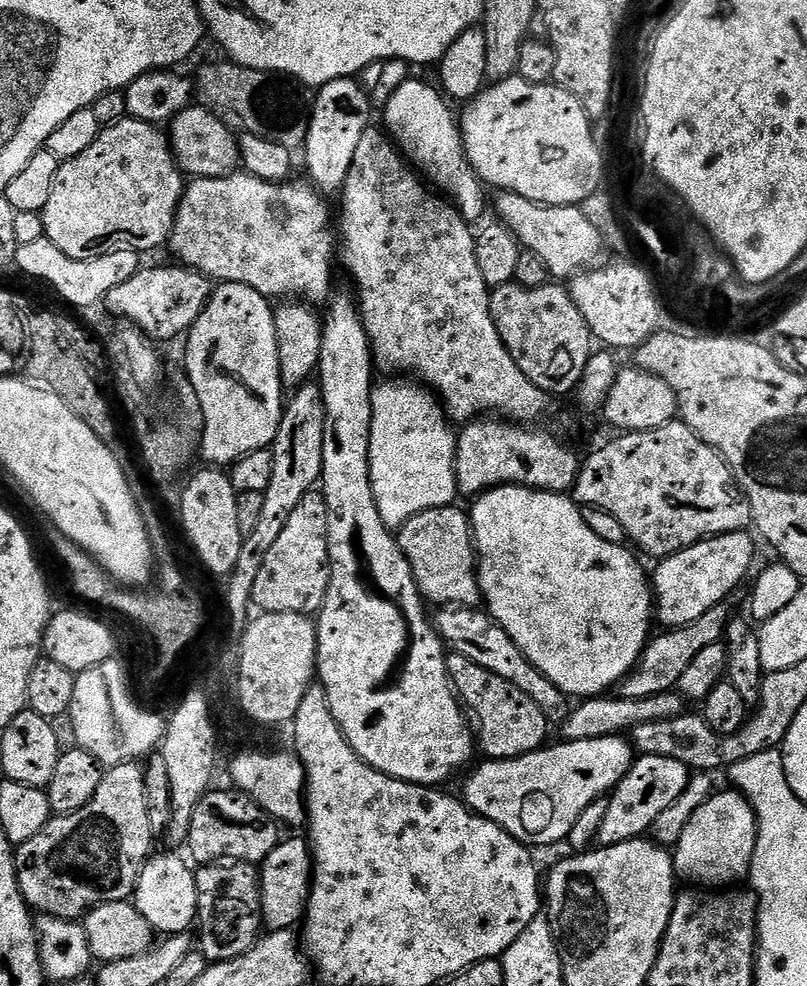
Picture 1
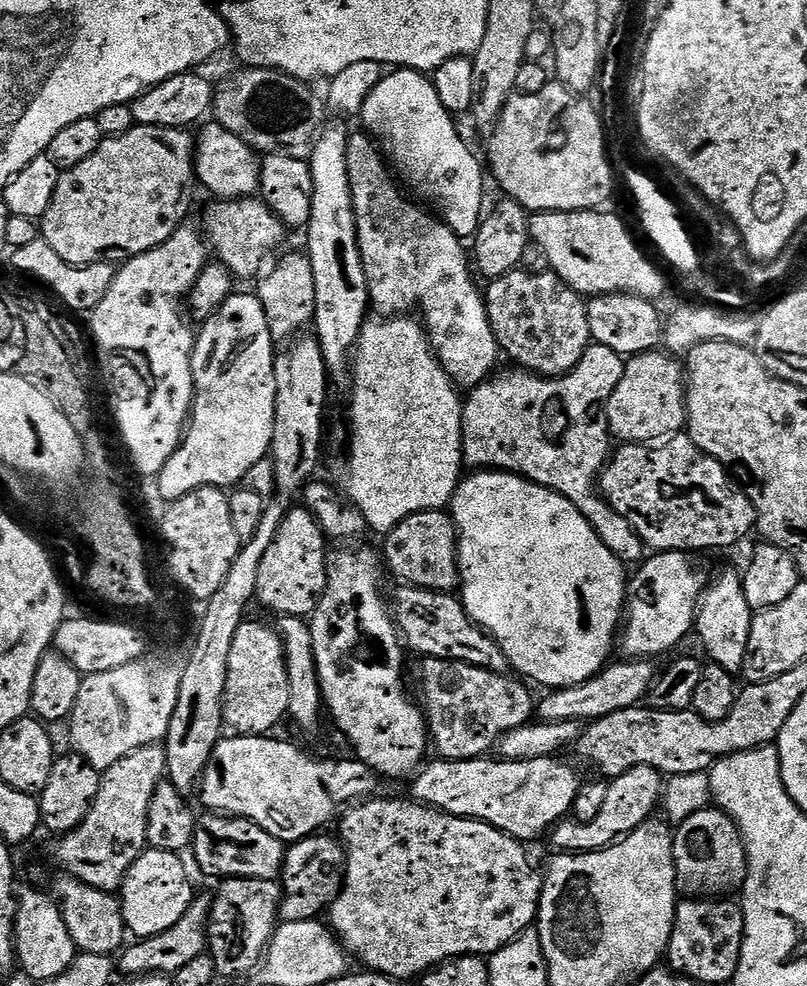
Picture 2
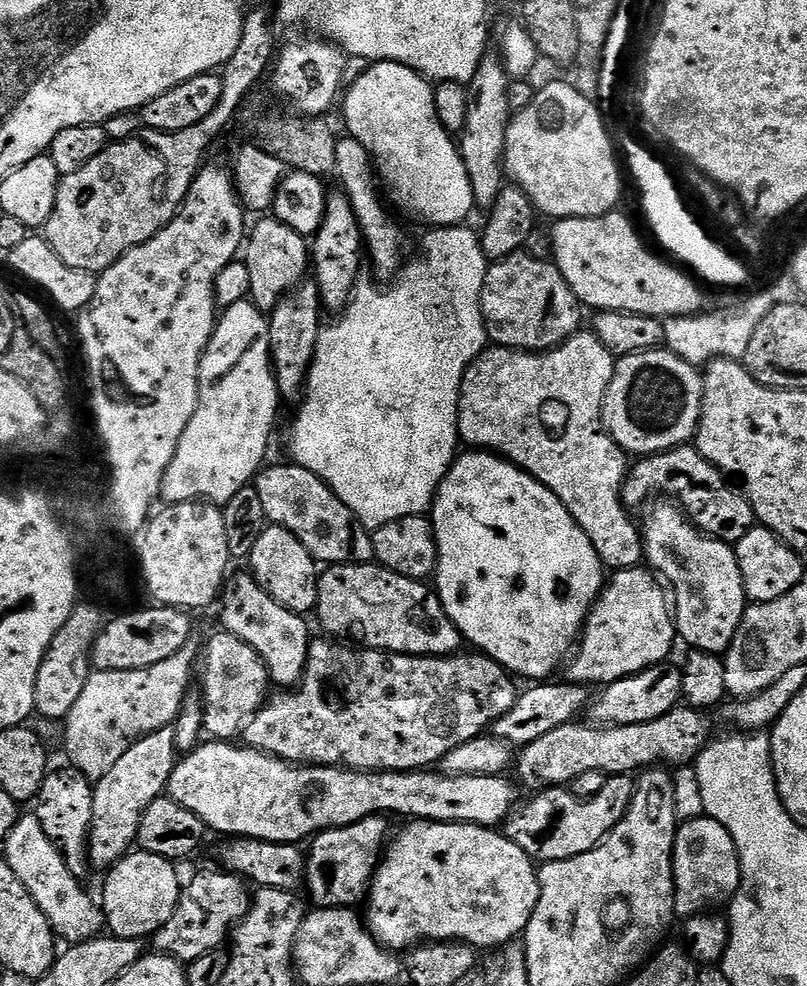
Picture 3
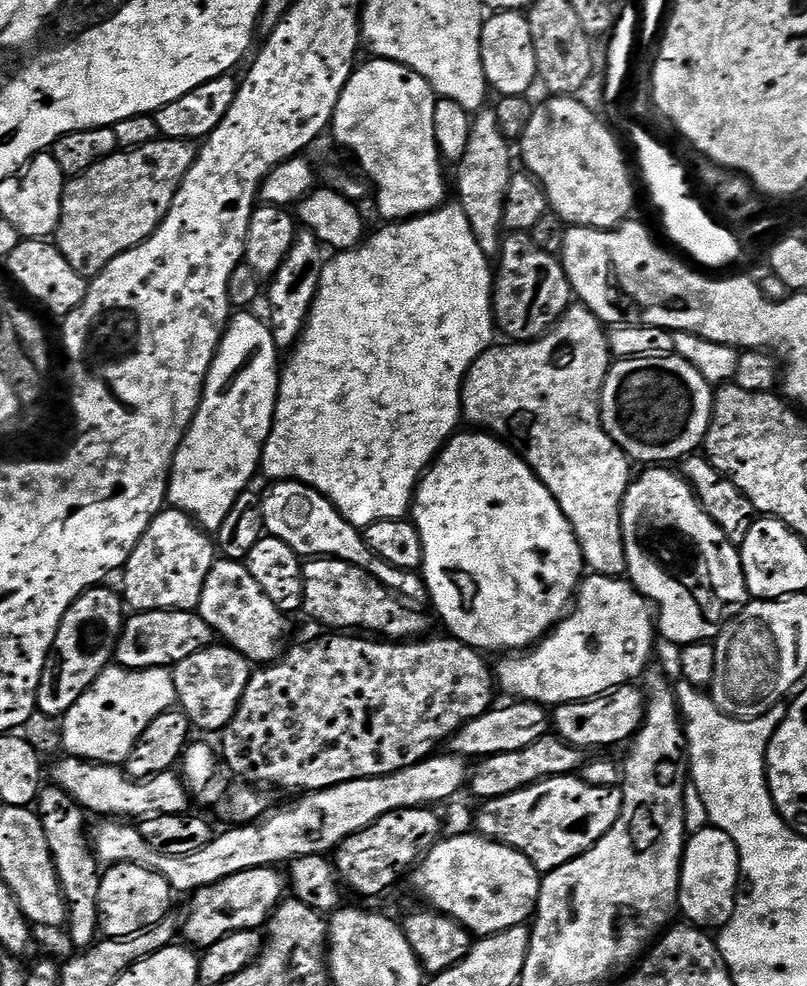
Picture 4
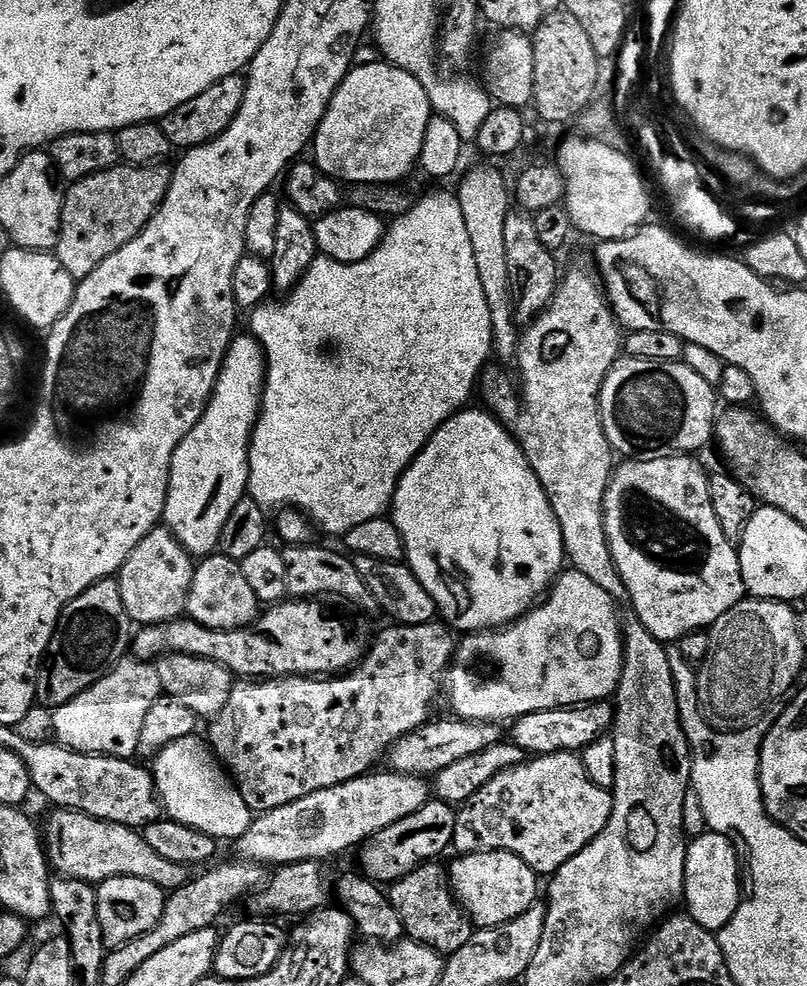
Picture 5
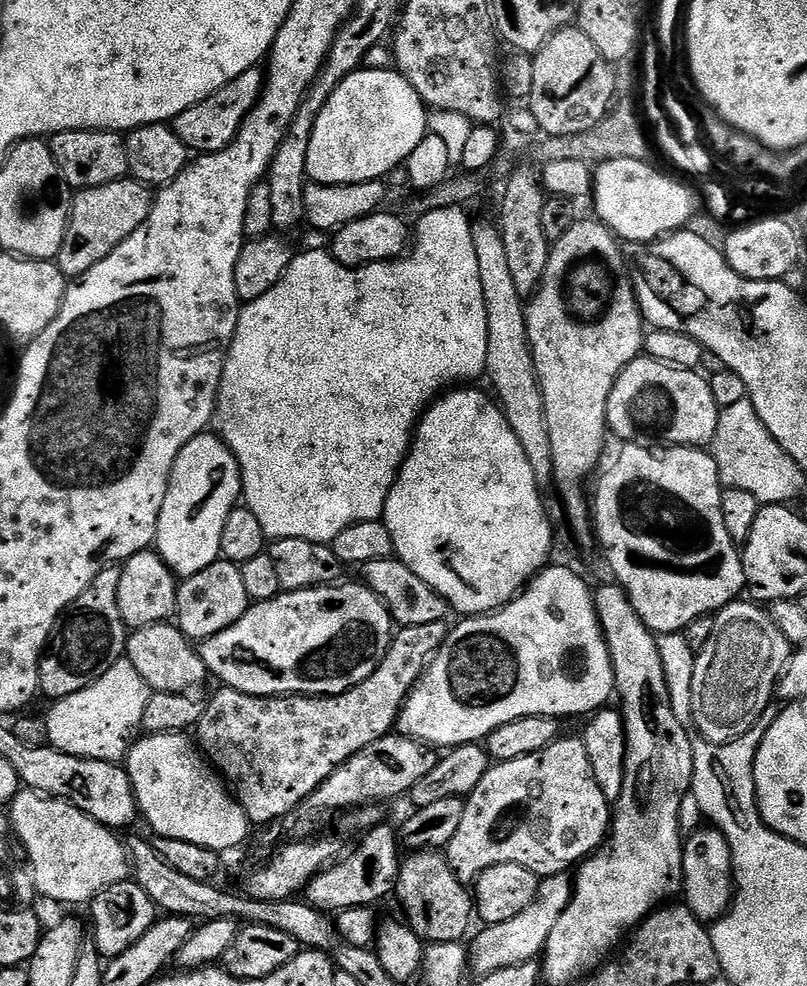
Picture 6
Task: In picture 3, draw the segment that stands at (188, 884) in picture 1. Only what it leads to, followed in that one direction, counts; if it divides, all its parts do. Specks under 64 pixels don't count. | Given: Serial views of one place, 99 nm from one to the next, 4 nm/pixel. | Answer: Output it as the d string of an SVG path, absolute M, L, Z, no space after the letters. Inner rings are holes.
M133 850L107 869L102 899L107 931L118 938L143 941L166 926L180 901L182 879L176 868L173 861L158 854Z

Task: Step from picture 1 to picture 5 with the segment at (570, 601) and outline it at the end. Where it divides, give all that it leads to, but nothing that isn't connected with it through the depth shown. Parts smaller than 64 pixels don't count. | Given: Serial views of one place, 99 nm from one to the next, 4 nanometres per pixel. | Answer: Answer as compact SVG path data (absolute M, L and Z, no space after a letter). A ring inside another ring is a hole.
M465 407L452 415L429 438L427 446L412 459L411 466L402 474L398 482L390 509L390 519L394 522L394 526L398 526L404 539L404 554L408 567L416 575L418 582L426 586L430 598L434 598L439 615L460 634L486 632L521 620L527 612L531 612L537 604L541 603L542 597L551 589L556 577L560 575L566 564L564 539L562 530L558 526L558 518L550 506L548 493L545 492L542 482L538 482L526 454L520 448L520 443L492 415L491 411L479 412L478 409L472 407Z

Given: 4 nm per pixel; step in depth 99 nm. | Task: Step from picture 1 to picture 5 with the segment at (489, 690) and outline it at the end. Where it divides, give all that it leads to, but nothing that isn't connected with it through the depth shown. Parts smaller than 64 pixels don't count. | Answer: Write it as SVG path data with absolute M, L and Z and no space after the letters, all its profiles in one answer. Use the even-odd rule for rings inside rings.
M444 622L431 624L419 624L418 626L391 626L380 637L371 641L370 647L363 660L355 668L337 674L331 678L317 678L314 676L278 676L275 678L240 678L233 683L230 702L222 706L217 716L211 717L212 736L210 735L210 747L216 754L216 759L224 765L231 781L242 794L246 806L250 806L253 814L269 812L278 806L286 806L290 802L298 802L298 798L306 798L306 794L314 794L318 790L333 788L339 784L350 782L359 776L369 775L377 767L376 764L385 759L388 751L397 744L403 736L418 730L423 724L433 719L432 707L436 699L441 699L442 685L445 683L448 669L452 666L452 657L456 655L458 647L457 637L453 629Z

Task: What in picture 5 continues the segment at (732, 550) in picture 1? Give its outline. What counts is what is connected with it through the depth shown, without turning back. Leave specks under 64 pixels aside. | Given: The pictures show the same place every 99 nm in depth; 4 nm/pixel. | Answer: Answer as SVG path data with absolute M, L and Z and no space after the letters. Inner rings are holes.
M575 570L561 571L556 577L550 591L543 597L531 612L527 612L521 620L516 620L503 628L494 628L486 632L474 632L465 635L459 641L456 655L452 657L452 666L448 669L446 677L446 700L452 707L451 715L461 720L483 720L485 722L515 722L518 717L526 714L534 714L538 710L550 710L551 708L571 708L578 704L592 704L596 700L608 700L620 685L620 675L624 669L624 634L622 631L622 619L616 613L617 601L612 599L602 586L590 582L586 574Z

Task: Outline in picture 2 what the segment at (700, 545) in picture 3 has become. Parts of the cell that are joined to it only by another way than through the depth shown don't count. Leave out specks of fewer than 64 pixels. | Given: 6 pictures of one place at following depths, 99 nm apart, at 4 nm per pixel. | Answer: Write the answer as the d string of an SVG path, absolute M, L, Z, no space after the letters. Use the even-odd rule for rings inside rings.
M728 568L713 584L711 581L705 587L696 610L694 632L695 635L700 635L700 644L711 663L731 674L739 673L743 669L753 615L754 608L749 601L741 573L739 576L734 569Z

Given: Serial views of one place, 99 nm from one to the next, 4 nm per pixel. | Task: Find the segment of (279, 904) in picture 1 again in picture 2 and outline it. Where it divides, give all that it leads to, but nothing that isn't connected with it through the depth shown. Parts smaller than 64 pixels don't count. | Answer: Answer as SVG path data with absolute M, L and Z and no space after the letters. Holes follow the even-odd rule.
M325 834L307 836L297 840L295 844L287 845L284 854L284 864L280 867L278 883L282 889L280 897L280 920L283 922L306 922L317 919L321 914L327 913L331 904L336 900L342 887L342 869L344 866L344 849L339 839L332 840Z

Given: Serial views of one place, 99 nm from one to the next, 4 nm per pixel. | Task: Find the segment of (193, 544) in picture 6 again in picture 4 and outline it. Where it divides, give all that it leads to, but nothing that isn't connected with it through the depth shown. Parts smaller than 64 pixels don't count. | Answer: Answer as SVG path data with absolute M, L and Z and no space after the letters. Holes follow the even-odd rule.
M240 310L229 319L228 328L214 354L214 362L204 379L200 405L188 433L178 446L176 457L172 460L172 473L168 476L167 503L192 517L209 534L215 534L222 522L226 522L226 514L230 514L234 502L238 502L242 493L249 491L251 484L248 483L258 476L266 438L270 438L274 422L282 360L276 357L278 349L271 328L254 313L252 310Z

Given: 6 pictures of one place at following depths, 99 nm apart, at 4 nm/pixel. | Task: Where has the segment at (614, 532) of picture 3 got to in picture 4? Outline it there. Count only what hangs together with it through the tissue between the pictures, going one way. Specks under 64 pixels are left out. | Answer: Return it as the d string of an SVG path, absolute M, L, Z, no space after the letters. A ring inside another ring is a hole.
M576 302L545 336L527 342L508 342L505 348L493 346L470 366L460 395L460 410L473 429L483 430L503 440L524 459L533 474L550 490L562 514L578 537L585 565L598 576L627 573L624 539L622 538L622 498L633 479L630 458L610 438L600 421L600 392L608 377L614 357L608 350L605 325L589 308Z

